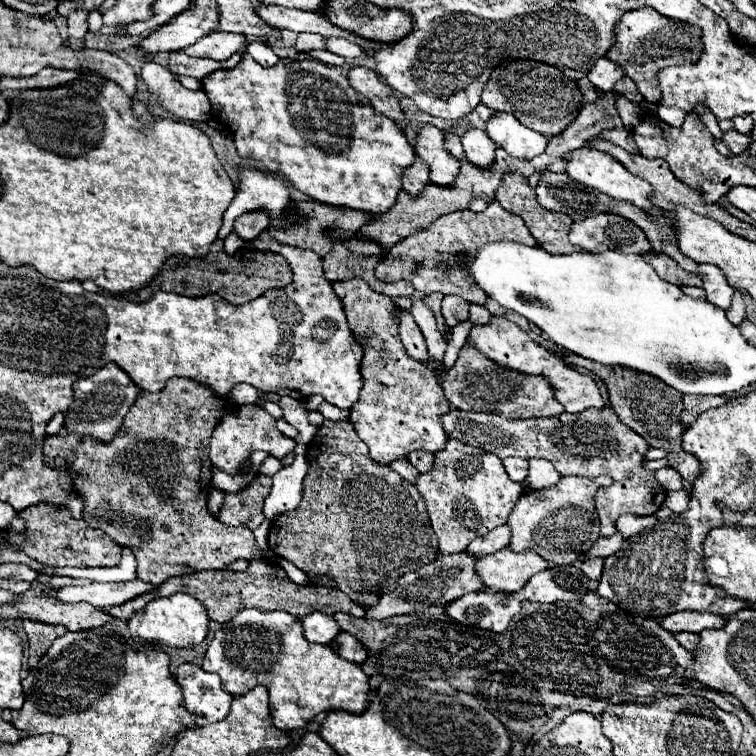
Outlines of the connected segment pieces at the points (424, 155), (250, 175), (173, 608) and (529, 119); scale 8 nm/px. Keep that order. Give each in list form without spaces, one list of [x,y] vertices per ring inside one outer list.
[[[423,124],[417,132],[417,140],[415,140],[415,154],[429,166],[431,170],[431,180],[435,184],[453,184],[461,162],[453,156],[449,156],[449,152],[445,152],[443,144],[441,144],[443,136],[441,130],[431,126],[431,124]]]
[[[253,168],[239,170],[239,192],[223,214],[223,226],[219,230],[219,238],[225,238],[233,228],[237,216],[251,210],[267,210],[271,226],[283,226],[281,212],[291,208],[291,196],[287,190],[287,182],[279,176],[261,174]]]
[[[173,594],[169,598],[157,598],[149,602],[141,612],[135,612],[127,624],[131,628],[131,634],[137,638],[143,638],[147,642],[157,642],[163,646],[187,648],[201,644],[205,640],[209,618],[203,604],[197,598],[189,594]]]
[[[509,60],[497,66],[485,84],[481,102],[497,112],[511,112],[515,118],[545,136],[553,136],[561,132],[561,128],[567,128],[567,124],[573,122],[581,102],[581,92],[575,84],[575,80],[569,80],[561,74],[561,70],[533,60]]]

